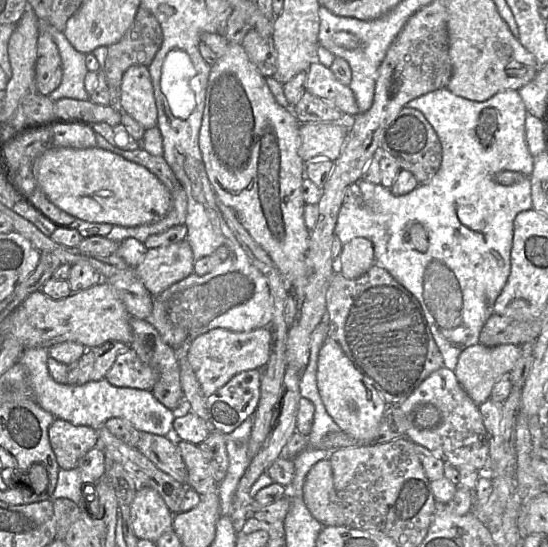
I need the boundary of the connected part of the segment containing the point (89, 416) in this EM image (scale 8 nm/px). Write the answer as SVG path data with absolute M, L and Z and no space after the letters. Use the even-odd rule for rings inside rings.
M44 347L25 349L19 362L26 369L35 402L55 418L61 418L73 425L98 429L110 418L122 418L130 422L138 431L161 436L172 435L172 424L177 412L161 404L152 391L115 387L105 378L85 384L60 384L51 377L47 360L49 350ZM156 419L159 421L156 421Z

